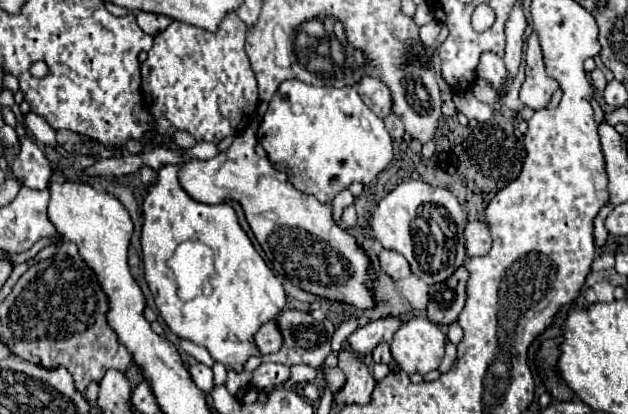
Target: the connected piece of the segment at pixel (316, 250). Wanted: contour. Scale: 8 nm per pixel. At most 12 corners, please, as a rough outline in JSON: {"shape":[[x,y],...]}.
{"shape":[[253,121],[228,151],[186,161],[180,185],[236,199],[272,267],[358,309],[376,275],[332,205],[256,155]]}

